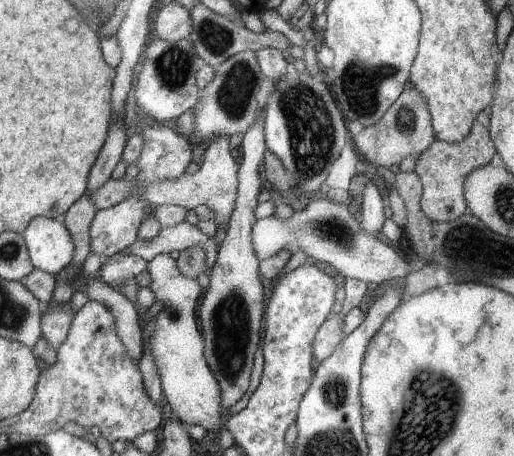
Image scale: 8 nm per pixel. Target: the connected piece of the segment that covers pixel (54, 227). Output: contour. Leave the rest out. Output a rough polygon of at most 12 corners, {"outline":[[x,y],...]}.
{"outline":[[33,217],[21,235],[33,268],[54,276],[74,243],[62,218]]}

